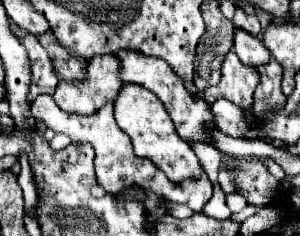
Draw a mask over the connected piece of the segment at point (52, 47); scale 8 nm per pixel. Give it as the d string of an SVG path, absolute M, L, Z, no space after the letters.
M53 33L39 35L41 45L49 53L53 61L53 71L57 73L59 81L85 81L85 61L81 57L73 57L69 49L65 49Z

